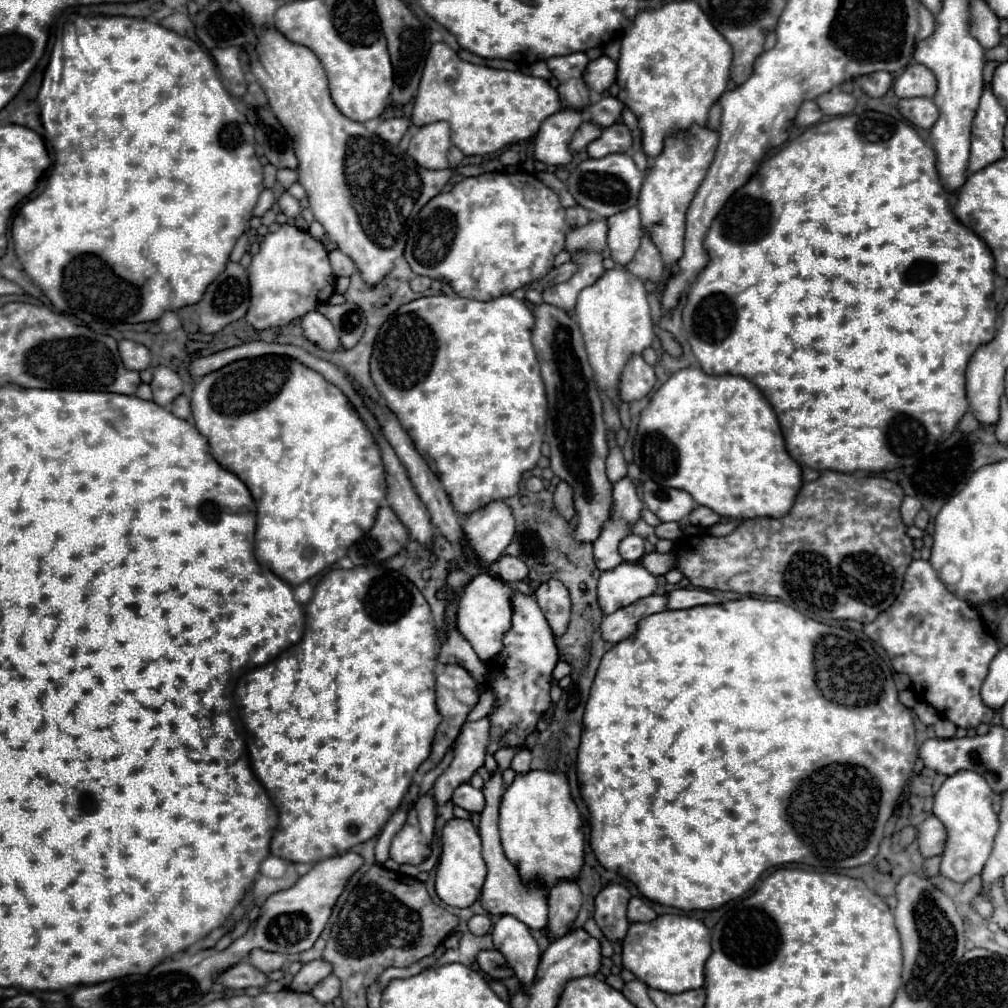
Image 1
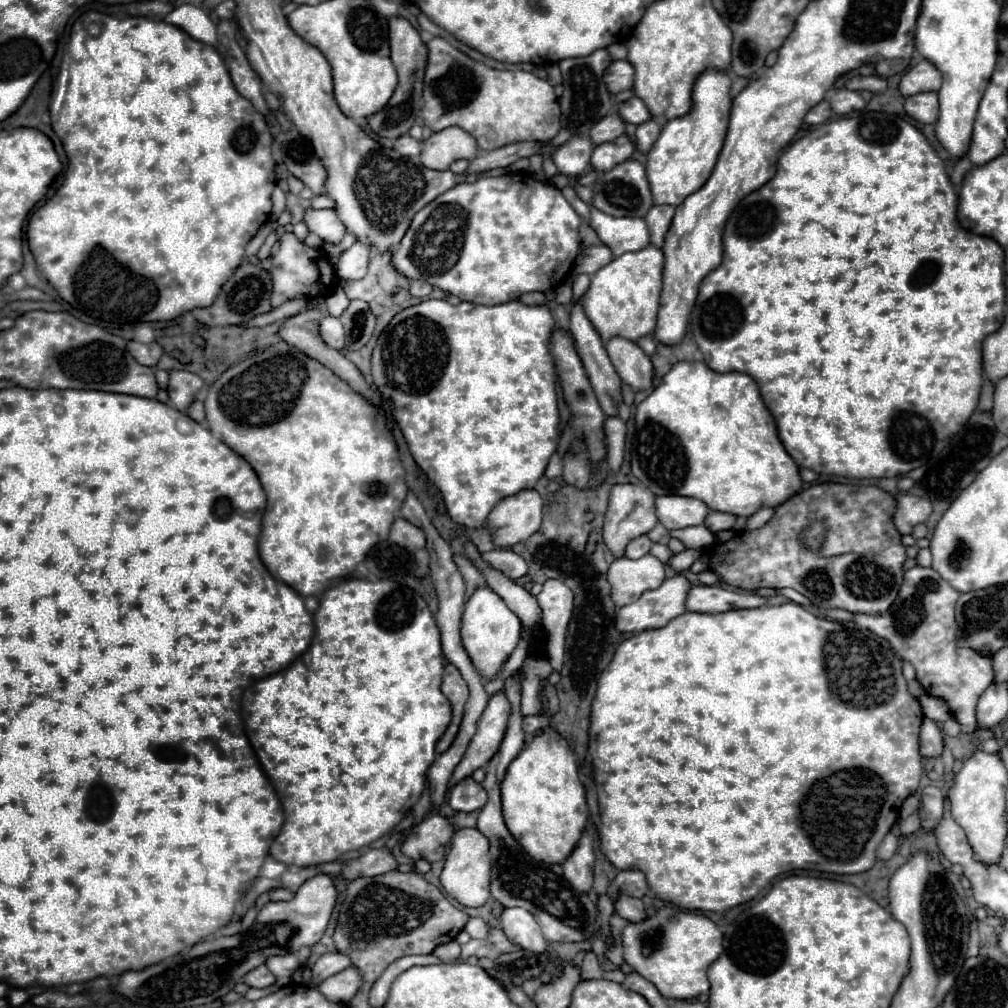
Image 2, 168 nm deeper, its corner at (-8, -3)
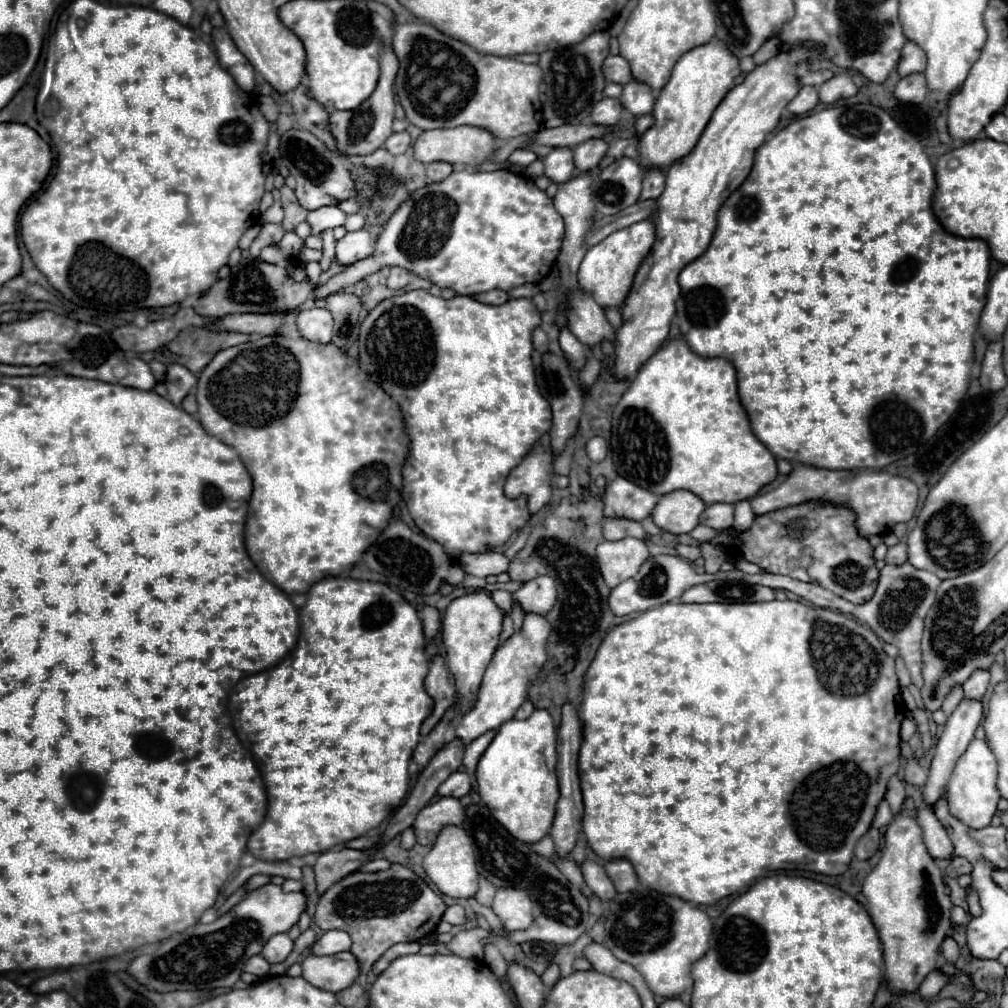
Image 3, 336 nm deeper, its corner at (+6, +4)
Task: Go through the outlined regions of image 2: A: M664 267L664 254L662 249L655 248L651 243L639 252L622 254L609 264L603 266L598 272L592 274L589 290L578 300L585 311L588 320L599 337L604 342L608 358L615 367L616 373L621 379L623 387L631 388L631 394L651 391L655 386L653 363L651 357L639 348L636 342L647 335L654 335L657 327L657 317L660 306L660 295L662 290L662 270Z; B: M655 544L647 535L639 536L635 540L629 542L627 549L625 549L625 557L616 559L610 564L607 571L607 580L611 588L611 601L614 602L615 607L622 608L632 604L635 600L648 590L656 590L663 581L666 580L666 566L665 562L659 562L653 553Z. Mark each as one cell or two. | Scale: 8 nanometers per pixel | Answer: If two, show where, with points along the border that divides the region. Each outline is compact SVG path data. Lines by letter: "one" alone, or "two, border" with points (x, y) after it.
A: two, border (604, 343), (615, 336), (624, 337), (635, 343)
B: two, border (652, 552), (645, 553), (636, 559), (625, 557)

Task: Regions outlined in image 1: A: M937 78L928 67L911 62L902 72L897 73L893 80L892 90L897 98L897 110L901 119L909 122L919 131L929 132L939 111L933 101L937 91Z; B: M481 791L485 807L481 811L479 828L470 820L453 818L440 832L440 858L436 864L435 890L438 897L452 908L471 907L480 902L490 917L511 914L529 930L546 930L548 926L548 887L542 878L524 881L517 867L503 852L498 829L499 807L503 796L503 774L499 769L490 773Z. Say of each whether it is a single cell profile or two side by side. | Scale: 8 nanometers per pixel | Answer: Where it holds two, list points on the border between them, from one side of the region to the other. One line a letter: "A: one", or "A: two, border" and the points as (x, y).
A: two, border (900, 98), (913, 96), (931, 98)
B: two, border (478, 829), (486, 874), (477, 900)

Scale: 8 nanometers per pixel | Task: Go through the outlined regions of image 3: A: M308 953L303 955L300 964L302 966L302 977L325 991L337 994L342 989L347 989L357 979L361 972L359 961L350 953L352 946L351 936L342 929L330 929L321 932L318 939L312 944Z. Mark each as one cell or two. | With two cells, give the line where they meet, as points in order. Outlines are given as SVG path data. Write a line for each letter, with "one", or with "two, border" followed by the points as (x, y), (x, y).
A: two, border (349, 950), (343, 950), (334, 954), (308, 953)

